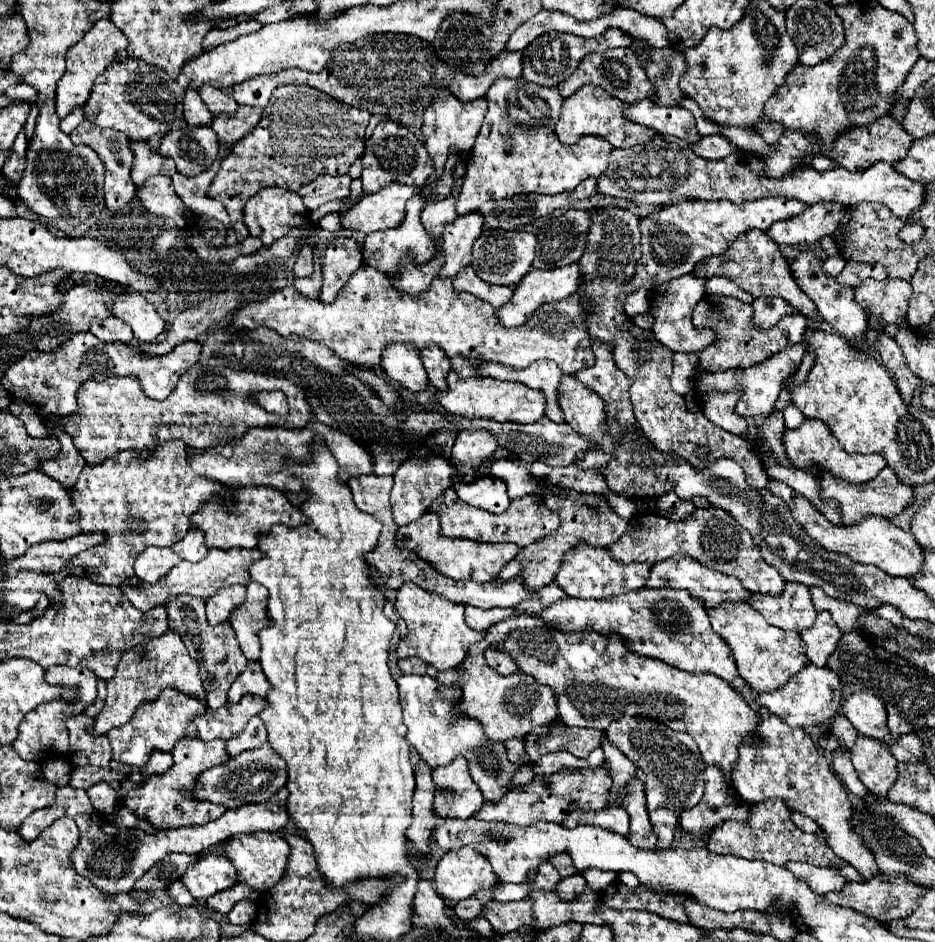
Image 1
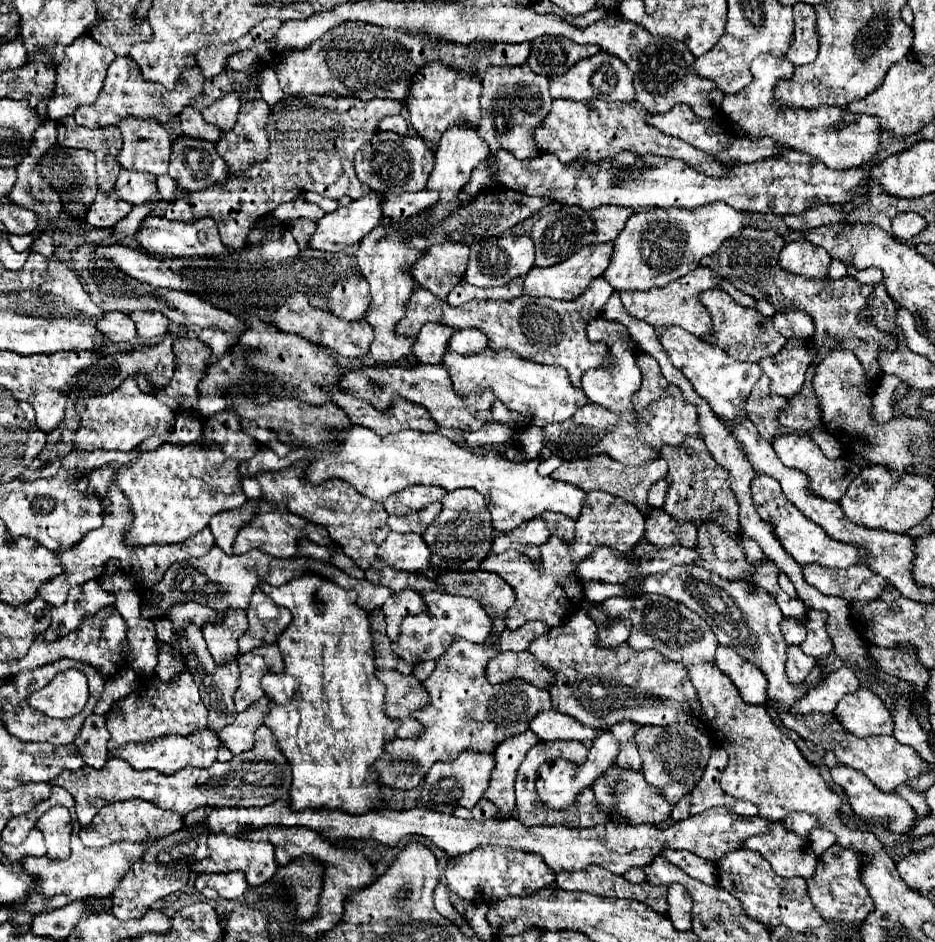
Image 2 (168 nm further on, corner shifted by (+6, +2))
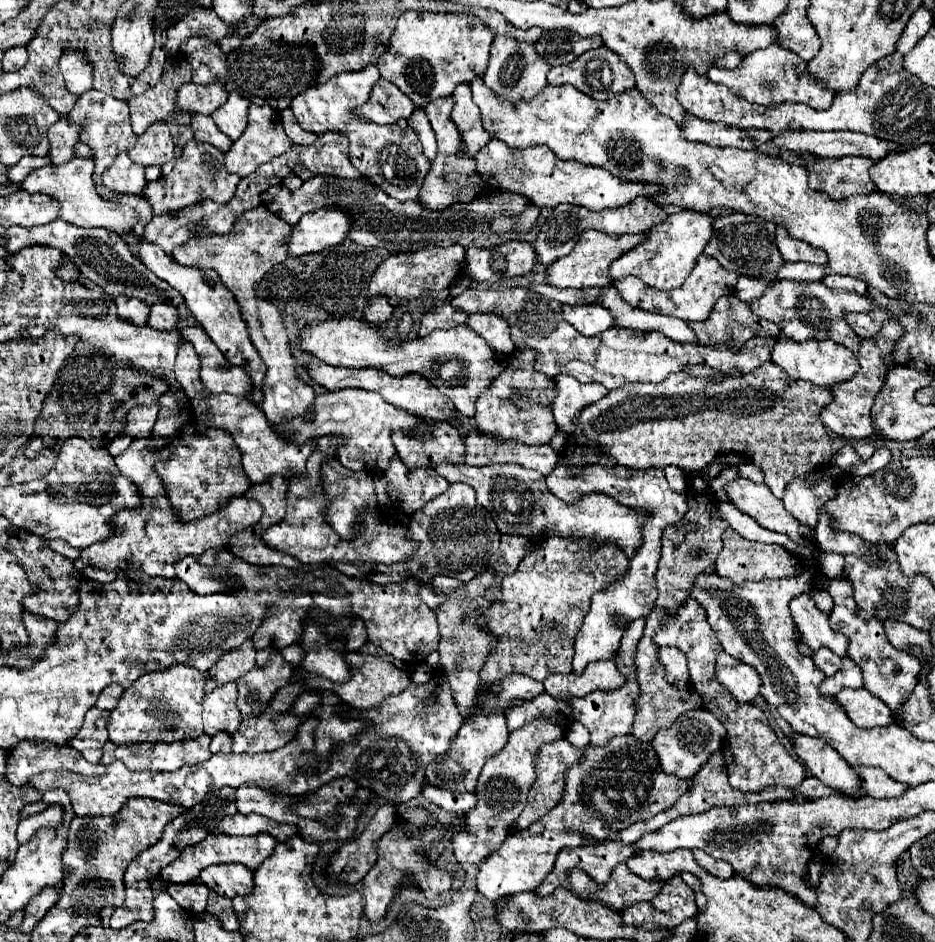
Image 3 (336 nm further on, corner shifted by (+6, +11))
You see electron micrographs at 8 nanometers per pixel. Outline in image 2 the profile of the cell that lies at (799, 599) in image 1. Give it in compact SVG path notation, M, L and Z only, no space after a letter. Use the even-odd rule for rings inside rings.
M786 618L780 622L782 636L788 644L800 644L806 638L806 618Z

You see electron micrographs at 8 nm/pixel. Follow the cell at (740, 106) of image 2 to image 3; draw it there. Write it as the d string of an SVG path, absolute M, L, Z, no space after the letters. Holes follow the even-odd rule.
M772 43L772 47L746 55L740 61L740 65L734 69L710 67L708 77L718 85L726 85L734 95L746 99L748 103L756 103L764 107L778 105L778 103L806 103L808 107L828 109L832 105L834 93L822 81L812 79L806 67L808 67L806 61L800 59L796 53Z

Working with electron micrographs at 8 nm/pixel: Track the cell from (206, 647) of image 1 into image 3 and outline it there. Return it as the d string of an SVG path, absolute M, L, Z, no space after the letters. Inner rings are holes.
M208 679L204 687L204 733L216 735L220 731L236 733L240 727L240 713L236 707L236 683L216 687L214 679Z

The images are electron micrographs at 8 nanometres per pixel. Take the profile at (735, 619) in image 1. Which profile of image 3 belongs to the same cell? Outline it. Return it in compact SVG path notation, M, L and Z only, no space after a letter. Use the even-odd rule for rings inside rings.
M724 651L716 659L716 679L734 695L740 703L750 703L760 691L760 677L754 667L736 663Z

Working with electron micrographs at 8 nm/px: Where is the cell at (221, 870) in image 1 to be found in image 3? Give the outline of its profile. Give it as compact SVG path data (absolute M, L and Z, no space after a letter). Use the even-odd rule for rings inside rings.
M228 863L228 865L212 865L212 867L206 867L202 873L200 873L200 879L212 889L216 891L218 895L222 897L228 897L228 899L234 899L236 895L250 895L250 891L254 889L254 877L250 879L250 873L248 867L244 865L238 865L238 863Z

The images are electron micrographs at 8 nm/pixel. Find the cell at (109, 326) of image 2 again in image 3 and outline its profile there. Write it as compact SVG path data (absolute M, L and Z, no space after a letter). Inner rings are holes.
M120 295L120 297L116 297L116 307L118 307L122 319L132 319L132 323L136 323L140 327L148 323L148 315L150 315L148 303L134 299L134 297Z

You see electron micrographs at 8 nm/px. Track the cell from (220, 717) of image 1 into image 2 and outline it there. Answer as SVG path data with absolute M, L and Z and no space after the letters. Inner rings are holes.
M260 698L258 702L248 706L244 712L240 712L236 716L234 724L230 724L230 726L222 728L220 732L216 732L220 744L226 746L228 750L232 750L234 754L252 750L254 732L256 732L258 726L262 726L264 716L268 714L268 706L270 706L270 700Z

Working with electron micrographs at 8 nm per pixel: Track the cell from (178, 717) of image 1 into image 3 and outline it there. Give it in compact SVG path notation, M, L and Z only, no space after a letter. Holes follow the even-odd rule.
M182 663L164 671L142 675L128 691L124 691L118 707L110 711L108 731L116 745L130 743L174 743L196 739L202 733L202 697L208 675Z

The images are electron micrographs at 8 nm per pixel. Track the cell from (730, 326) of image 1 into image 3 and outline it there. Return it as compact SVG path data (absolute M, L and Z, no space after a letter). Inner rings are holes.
M736 295L720 297L708 319L690 321L688 327L696 333L698 343L702 345L734 343L736 347L740 347L742 343L760 333L780 333L780 329L774 323L760 319L758 315L752 315L748 303L742 303Z

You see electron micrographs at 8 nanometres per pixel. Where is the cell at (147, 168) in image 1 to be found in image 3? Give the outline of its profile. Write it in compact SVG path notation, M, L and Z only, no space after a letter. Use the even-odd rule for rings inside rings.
M156 123L148 127L144 135L138 137L134 149L128 151L130 159L140 165L164 165L174 155L174 143L166 123Z

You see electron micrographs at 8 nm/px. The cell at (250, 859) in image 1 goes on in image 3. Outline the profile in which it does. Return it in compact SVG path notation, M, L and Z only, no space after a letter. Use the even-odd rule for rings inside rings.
M258 833L252 837L208 835L204 841L184 849L176 861L172 861L168 867L164 867L164 871L160 871L160 877L168 883L184 885L184 883L192 883L194 879L198 879L202 869L206 869L208 865L216 865L216 863L242 863L254 871L268 855L272 855L274 847L276 847L276 839L272 839L272 835L268 835L268 833Z

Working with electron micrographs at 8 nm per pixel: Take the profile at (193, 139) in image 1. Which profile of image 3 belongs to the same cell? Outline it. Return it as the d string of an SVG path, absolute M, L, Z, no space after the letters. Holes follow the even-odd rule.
M190 141L182 149L182 157L178 159L172 173L168 177L160 177L158 181L146 183L142 197L150 203L154 215L158 217L158 215L168 215L170 211L178 211L182 207L200 203L204 199L212 199L216 203L228 203L236 193L238 181L240 181L238 175L228 173L222 151L216 151L216 147L212 147L210 143Z

